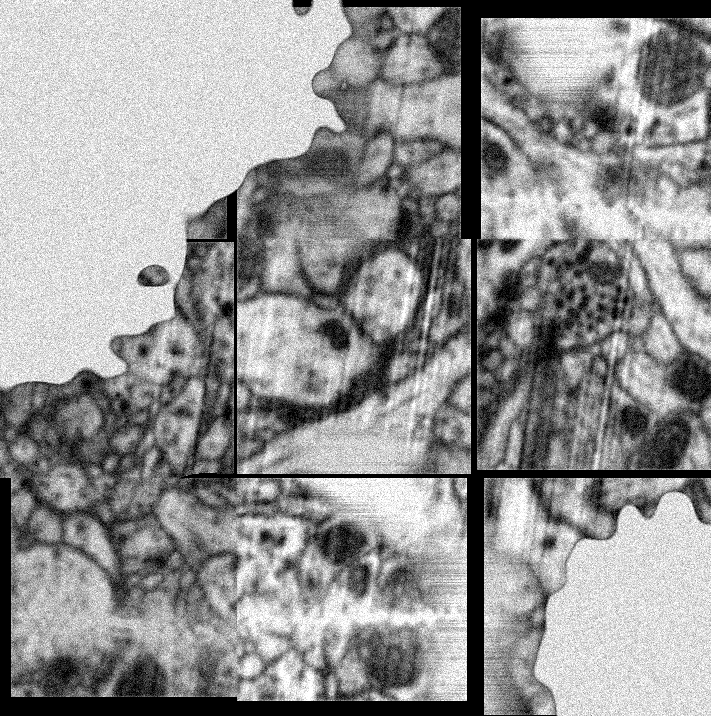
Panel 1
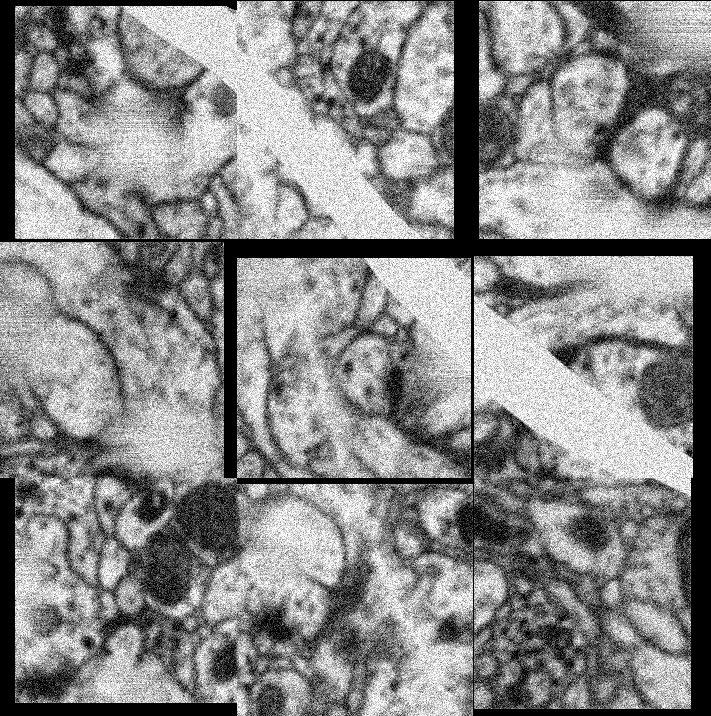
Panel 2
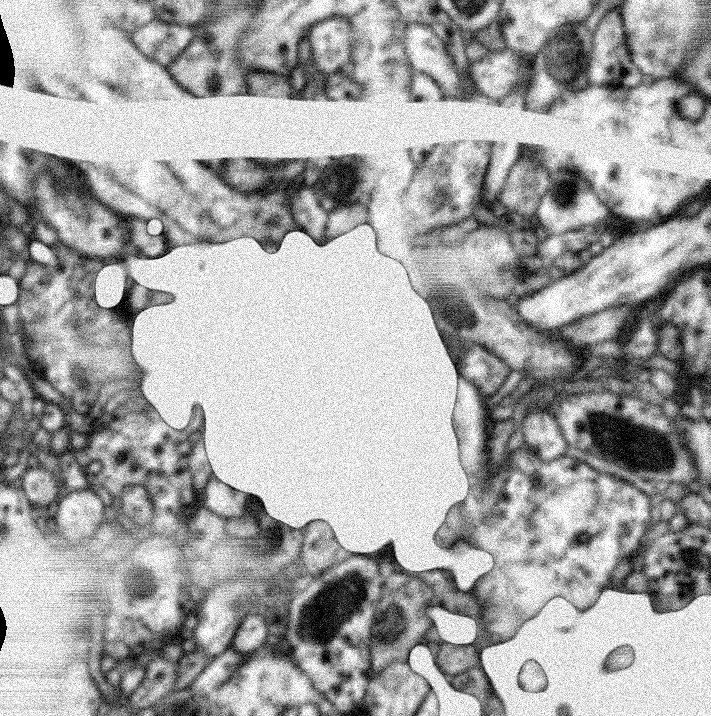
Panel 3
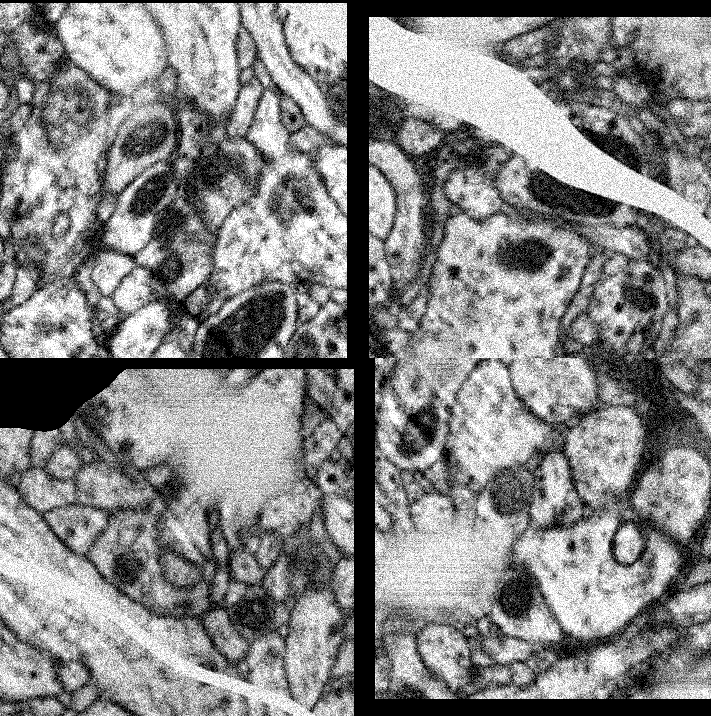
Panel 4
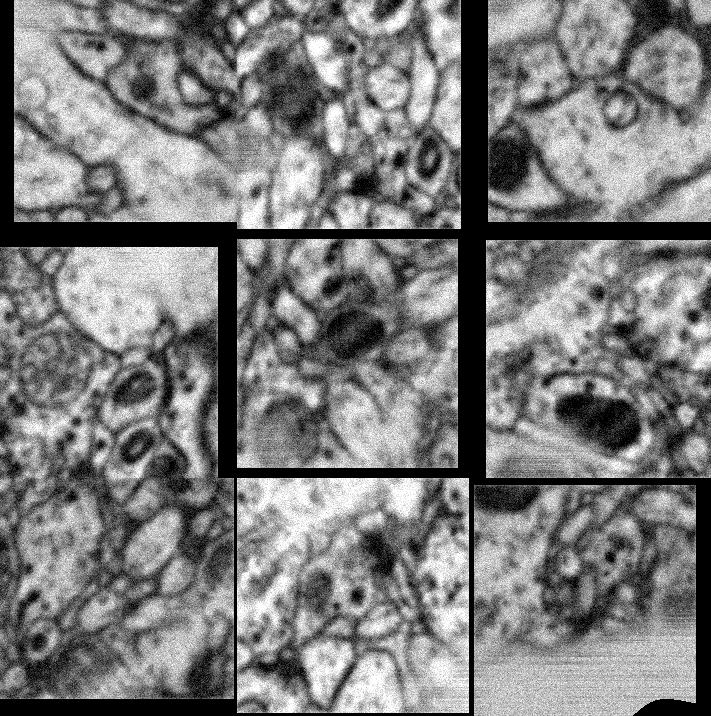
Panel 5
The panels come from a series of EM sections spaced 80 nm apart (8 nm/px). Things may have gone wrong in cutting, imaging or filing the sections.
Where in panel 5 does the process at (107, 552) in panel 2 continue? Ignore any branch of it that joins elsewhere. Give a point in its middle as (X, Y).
(121, 482)

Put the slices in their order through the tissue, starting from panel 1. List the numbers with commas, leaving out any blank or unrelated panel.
1, 2, 3, 4, 5

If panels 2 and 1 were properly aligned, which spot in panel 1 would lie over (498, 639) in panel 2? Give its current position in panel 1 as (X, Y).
(550, 269)

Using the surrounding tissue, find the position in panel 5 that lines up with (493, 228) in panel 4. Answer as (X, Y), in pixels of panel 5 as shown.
(506, 447)

